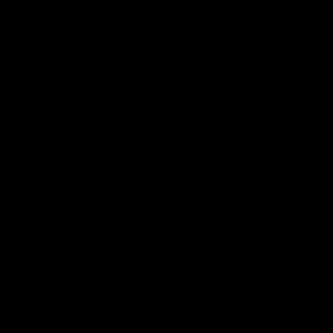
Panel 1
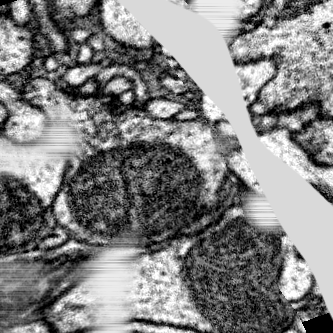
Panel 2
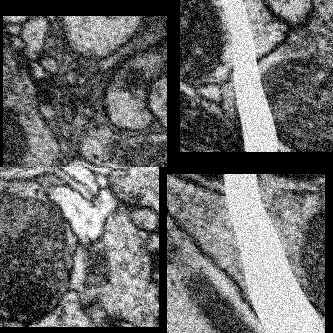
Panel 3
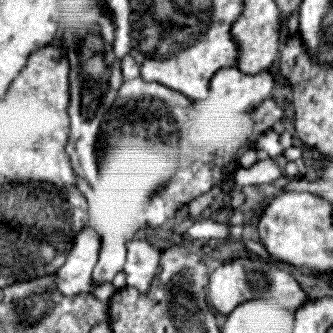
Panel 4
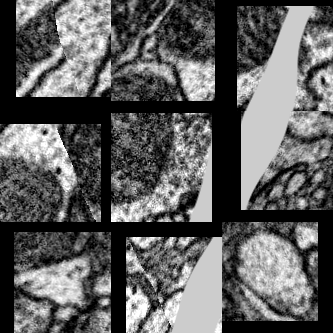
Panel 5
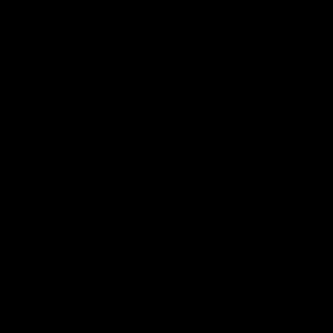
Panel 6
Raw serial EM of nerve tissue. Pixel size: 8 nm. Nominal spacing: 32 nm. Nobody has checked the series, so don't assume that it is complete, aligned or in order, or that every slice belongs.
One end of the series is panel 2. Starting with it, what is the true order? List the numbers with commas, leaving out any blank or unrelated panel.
2, 5, 3, 4

